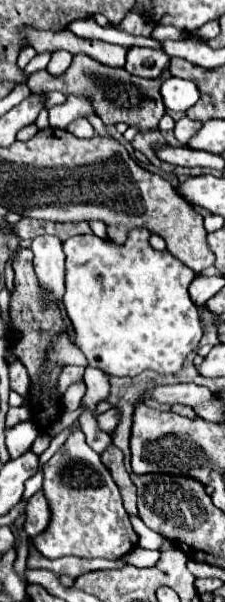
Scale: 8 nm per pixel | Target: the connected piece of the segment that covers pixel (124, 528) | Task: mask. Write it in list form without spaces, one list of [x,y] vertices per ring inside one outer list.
[[[76,430],[66,444],[44,464],[44,494],[50,502],[52,520],[46,532],[32,538],[34,548],[46,558],[80,556],[118,560],[132,552],[138,536],[132,530],[122,496],[100,456],[86,444],[82,430]]]

